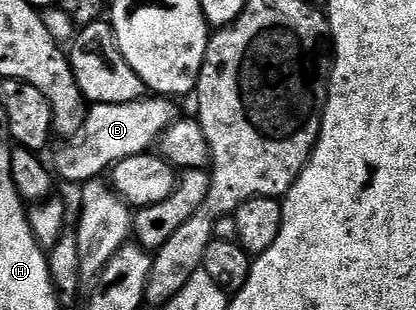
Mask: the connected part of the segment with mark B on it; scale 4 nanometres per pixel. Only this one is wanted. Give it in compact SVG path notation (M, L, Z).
M145 98L142 100L135 100L134 102L126 102L125 104L92 104L91 107L87 109L84 120L78 127L67 137L68 140L60 149L56 152L56 168L54 164L54 172L57 177L60 176L64 180L80 180L79 182L87 182L90 180L95 180L97 178L103 177L105 173L111 169L112 165L118 163L122 158L130 158L134 154L142 154L143 152L149 151L159 141L160 136L165 132L166 129L172 125L172 121L177 119L178 112L171 99L168 98Z

